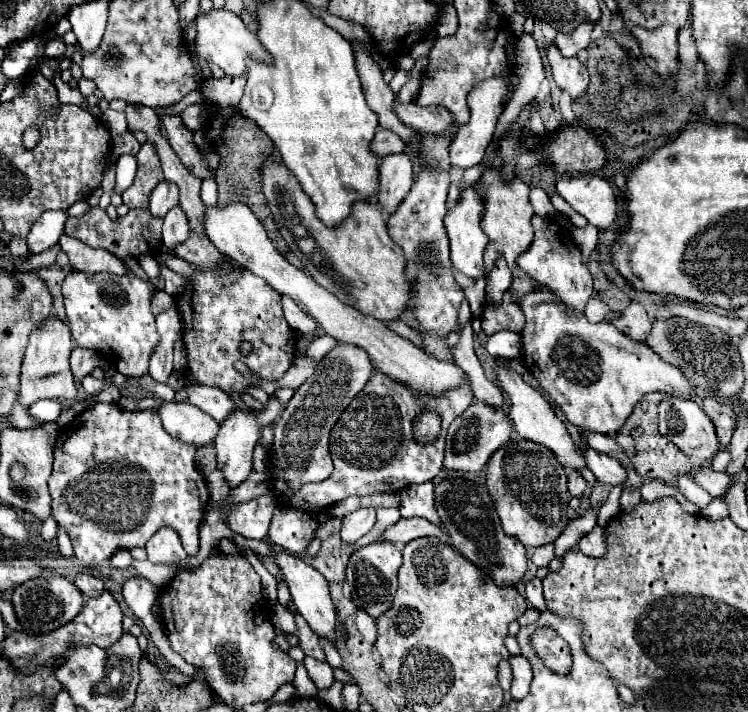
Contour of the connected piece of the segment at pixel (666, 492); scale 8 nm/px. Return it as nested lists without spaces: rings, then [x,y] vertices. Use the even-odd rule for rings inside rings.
[[[650,481],[650,483],[642,485],[642,501],[654,503],[654,501],[660,501],[662,497],[674,497],[682,505],[682,509],[686,513],[694,513],[694,515],[698,513],[698,507],[694,503],[690,503],[676,487],[670,487],[670,485],[662,483],[662,481]]]

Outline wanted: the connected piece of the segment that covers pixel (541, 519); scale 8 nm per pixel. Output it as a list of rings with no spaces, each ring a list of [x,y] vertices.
[[[518,439],[500,447],[486,465],[486,487],[500,515],[504,533],[518,539],[524,547],[540,547],[554,543],[568,525],[566,471],[556,457],[538,443]]]

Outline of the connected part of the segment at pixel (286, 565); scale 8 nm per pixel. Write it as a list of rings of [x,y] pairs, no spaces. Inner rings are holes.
[[[288,551],[276,553],[274,559],[276,559],[278,567],[282,569],[282,575],[290,587],[290,593],[292,593],[292,603],[296,605],[298,613],[306,619],[306,623],[310,625],[310,629],[318,637],[326,639],[328,643],[332,643],[336,647],[336,609],[334,609],[330,589],[328,589],[328,581],[324,579],[324,575],[318,573],[312,565],[304,563],[302,559],[292,557]]]

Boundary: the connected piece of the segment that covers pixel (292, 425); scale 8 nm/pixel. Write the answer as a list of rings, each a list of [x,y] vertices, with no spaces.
[[[338,343],[322,361],[318,361],[314,375],[310,375],[298,387],[298,391],[286,405],[284,413],[280,415],[280,419],[274,421],[272,457],[274,457],[276,467],[284,471],[282,479],[288,483],[288,487],[292,491],[298,491],[304,483],[320,483],[330,477],[330,473],[334,469],[332,457],[330,457],[330,431],[336,425],[336,421],[340,419],[340,415],[344,413],[344,409],[350,405],[350,401],[364,389],[370,375],[372,375],[372,363],[370,363],[368,355],[364,355],[364,351],[360,351],[360,347]]]

